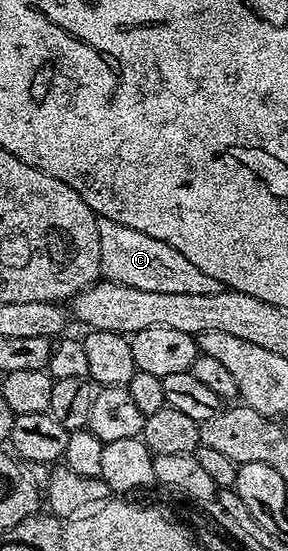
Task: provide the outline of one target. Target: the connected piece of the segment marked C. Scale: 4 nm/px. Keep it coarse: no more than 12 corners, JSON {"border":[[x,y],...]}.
{"border":[[100,218],[102,276],[141,291],[205,285],[199,267],[134,228]]}

